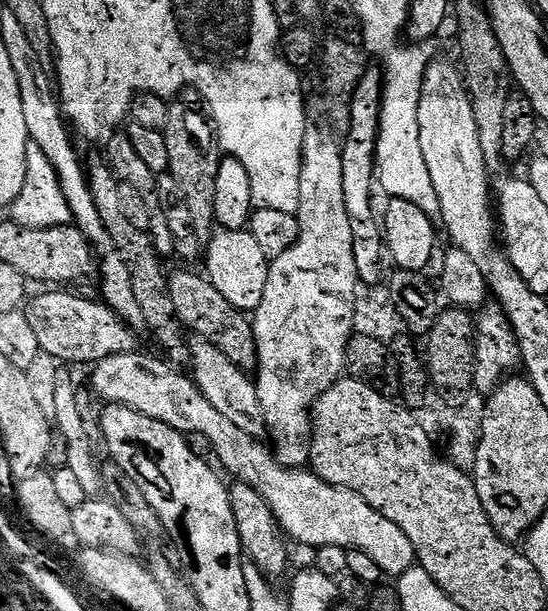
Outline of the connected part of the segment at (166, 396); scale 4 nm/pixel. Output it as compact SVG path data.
M136 350L100 360L90 369L90 372L89 387L100 401L107 404L129 406L133 410L145 414L145 418L157 418L157 422L165 422L165 426L184 434L188 432L205 434L205 438L209 438L209 446L214 459L219 459L220 465L218 464L218 467L224 473L232 472L236 481L258 488L259 493L265 498L265 502L269 502L275 517L279 519L280 529L294 543L296 540L297 543L308 544L311 548L343 548L342 550L354 550L361 554L369 554L369 558L373 558L373 562L377 562L377 566L381 566L383 575L387 578L390 576L392 578L401 577L408 570L416 567L413 542L409 542L409 538L405 534L405 530L401 530L401 526L389 522L389 518L385 518L385 514L373 510L373 506L369 506L369 502L365 502L365 498L361 498L353 490L333 486L310 470L281 466L277 462L274 451L266 443L245 434L245 430L237 430L237 426L233 426L233 422L229 422L229 418L223 417L209 403L209 398L205 398L205 394L201 394L194 379L166 359L160 358L158 360L155 356L146 356L142 350Z

